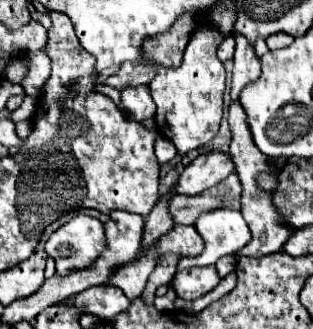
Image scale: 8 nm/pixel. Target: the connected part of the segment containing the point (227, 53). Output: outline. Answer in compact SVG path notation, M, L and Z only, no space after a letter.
M228 37L228 39L222 41L222 45L218 47L218 59L220 59L222 63L226 63L226 61L232 59L232 55L234 55L234 39Z

